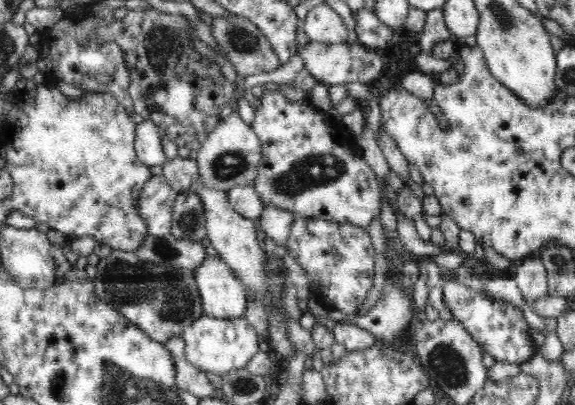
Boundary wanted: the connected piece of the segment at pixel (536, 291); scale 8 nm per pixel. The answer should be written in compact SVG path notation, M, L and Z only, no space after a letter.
M538 254L518 261L510 273L527 303L548 296L546 268Z

